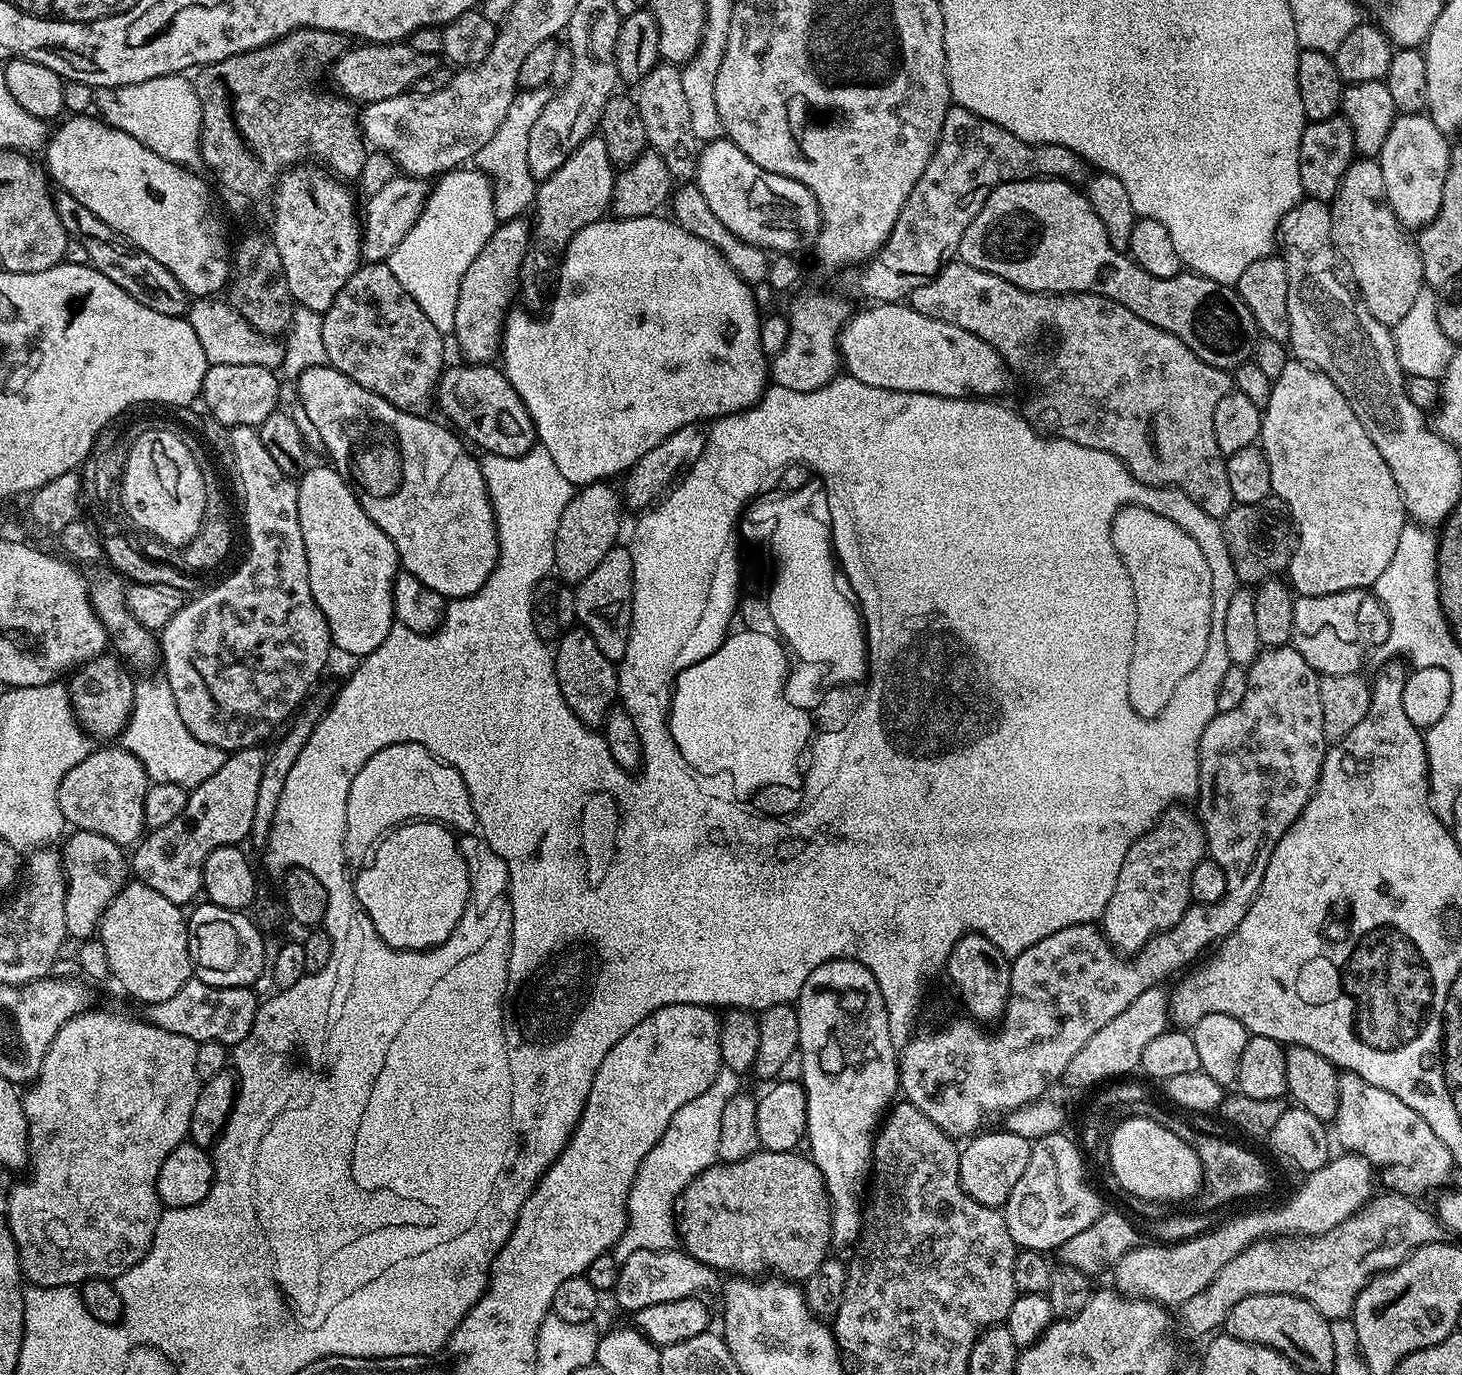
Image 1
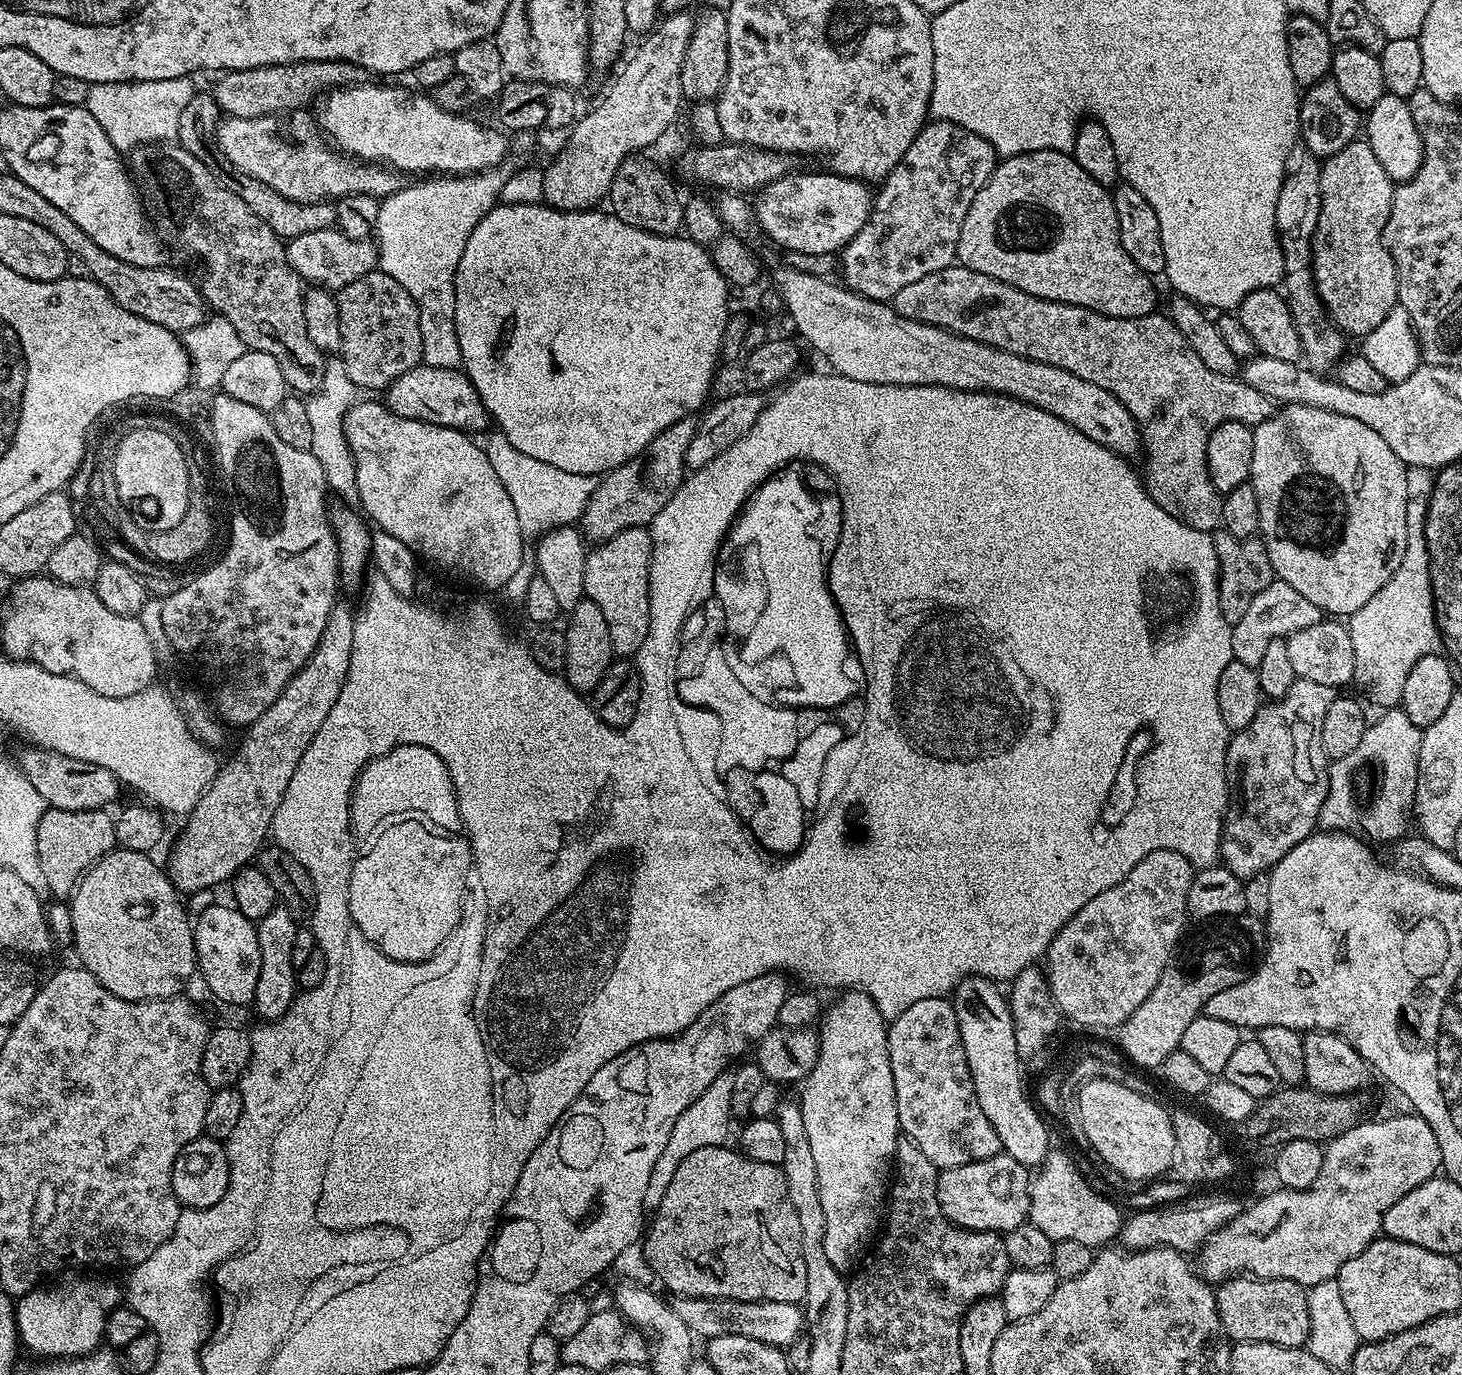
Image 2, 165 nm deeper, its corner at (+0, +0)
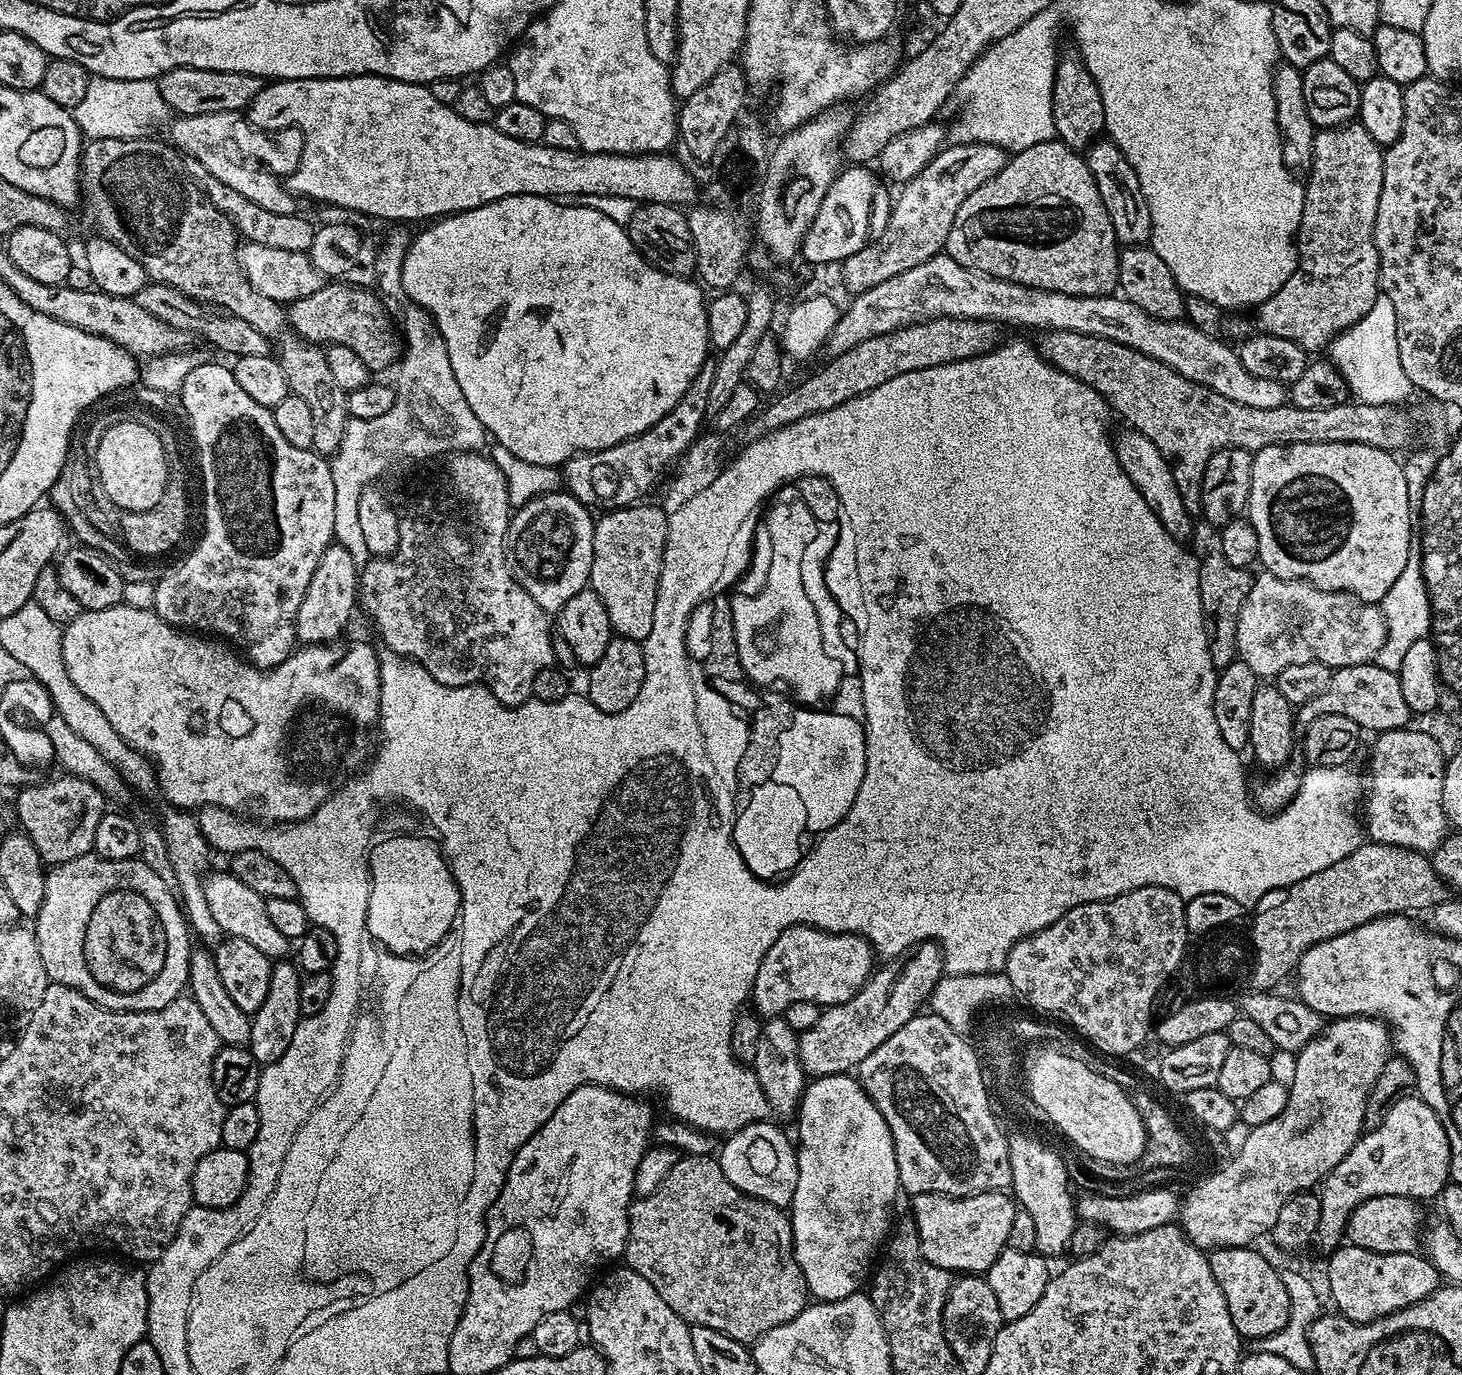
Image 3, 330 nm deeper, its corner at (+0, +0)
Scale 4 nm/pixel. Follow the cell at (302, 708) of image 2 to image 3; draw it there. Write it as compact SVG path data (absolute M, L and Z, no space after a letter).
M333 542L326 554L322 554L318 570L314 570L310 586L306 586L306 598L302 598L302 606L298 606L297 641L304 646L339 641L352 611L357 611L359 586L360 573L354 558L350 558L350 553L340 544Z

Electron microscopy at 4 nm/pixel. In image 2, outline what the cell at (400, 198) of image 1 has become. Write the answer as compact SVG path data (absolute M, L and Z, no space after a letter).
M335 226L293 236L287 241L286 247L288 265L299 274L301 281L325 290L350 286L350 282L362 278L367 272L375 272L378 268L378 249L371 239L351 240Z

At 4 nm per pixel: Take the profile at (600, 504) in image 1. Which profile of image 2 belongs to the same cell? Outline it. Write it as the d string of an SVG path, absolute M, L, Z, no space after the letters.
M695 415L674 422L650 446L646 446L632 460L612 469L597 483L594 494L590 494L590 502L586 502L586 510L580 515L578 527L588 542L599 542L614 538L614 534L622 534L622 530L642 528L651 525L652 519L670 502L670 498L679 490L686 479L686 450L696 436Z

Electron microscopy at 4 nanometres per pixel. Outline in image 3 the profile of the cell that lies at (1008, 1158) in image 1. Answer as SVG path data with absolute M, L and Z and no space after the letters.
M1007 1191L983 1192L973 1196L943 1196L942 1194L918 1194L911 1197L912 1220L914 1231L920 1239L920 1249L930 1262L939 1268L945 1268L953 1274L984 1274L988 1267L999 1258L1000 1253L1008 1247L1010 1225L1018 1205Z

